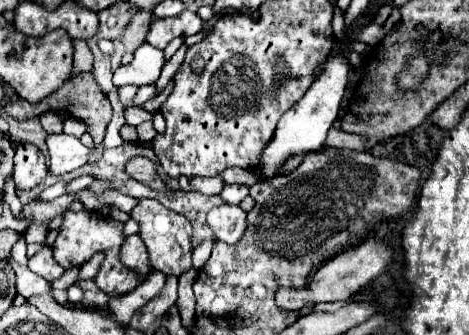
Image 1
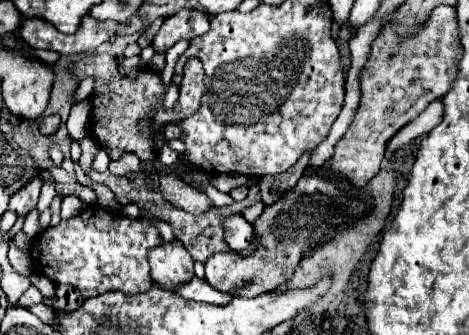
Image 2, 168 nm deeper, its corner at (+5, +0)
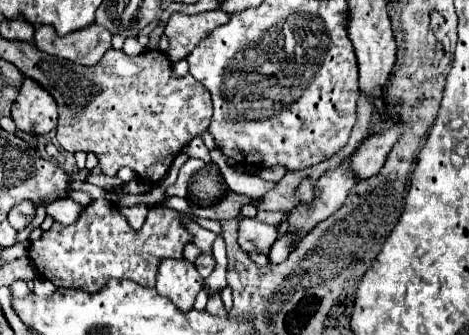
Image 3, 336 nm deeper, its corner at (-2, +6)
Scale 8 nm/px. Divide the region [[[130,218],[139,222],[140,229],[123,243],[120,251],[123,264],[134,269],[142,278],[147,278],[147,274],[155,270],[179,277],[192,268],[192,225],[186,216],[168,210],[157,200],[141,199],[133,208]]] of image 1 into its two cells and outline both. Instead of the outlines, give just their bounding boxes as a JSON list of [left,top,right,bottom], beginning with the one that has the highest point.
[[130,199,192,277],[120,233,152,278]]

